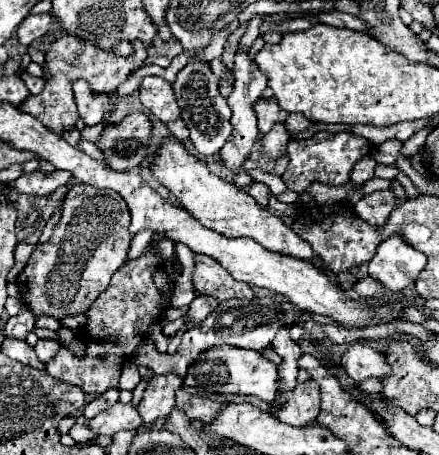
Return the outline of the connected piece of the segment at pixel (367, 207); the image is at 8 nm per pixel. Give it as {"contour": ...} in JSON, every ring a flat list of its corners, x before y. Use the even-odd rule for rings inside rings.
{"contour":[[381,189,373,191,369,195,363,195,355,203,355,213,369,221,371,225,379,225,387,221,387,215,399,205,399,199,395,197,393,189]]}

